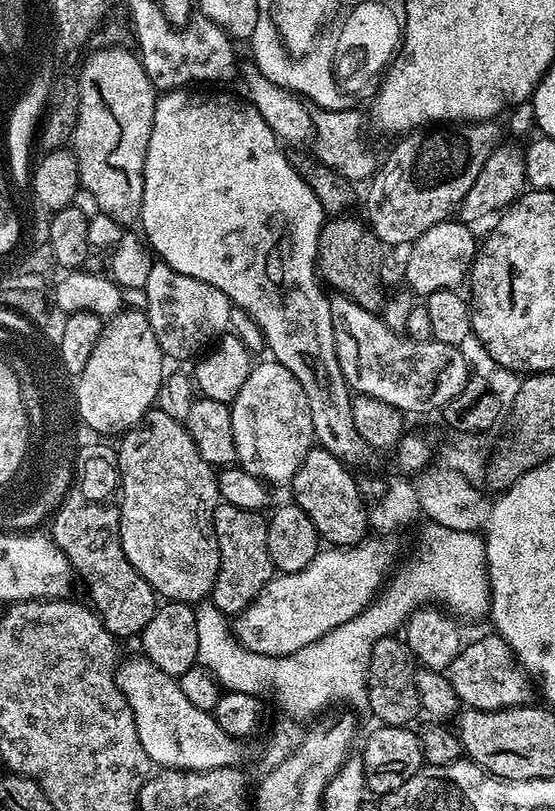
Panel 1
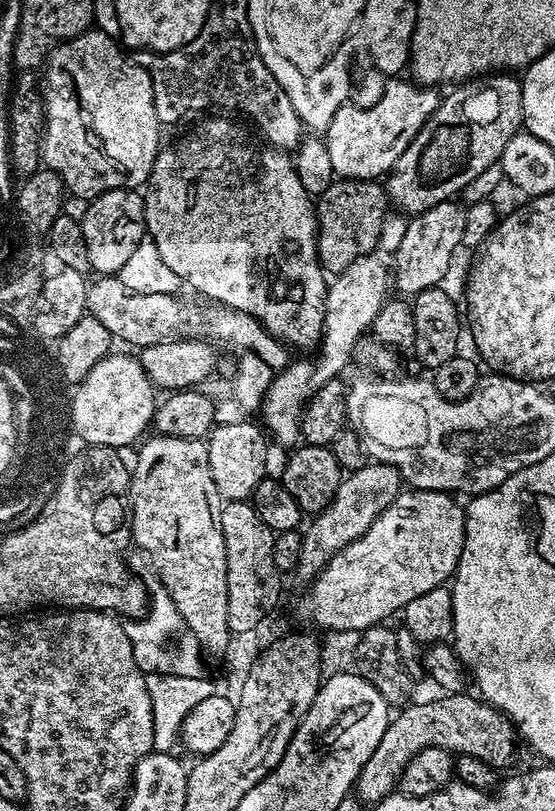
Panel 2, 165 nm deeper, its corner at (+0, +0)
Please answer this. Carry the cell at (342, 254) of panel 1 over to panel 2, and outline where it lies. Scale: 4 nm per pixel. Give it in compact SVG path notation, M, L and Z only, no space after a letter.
M333 179L332 184L322 193L314 204L316 210L316 258L325 273L340 273L355 259L368 253L375 253L376 243L384 232L384 219L388 216L390 201L383 183L374 180Z

